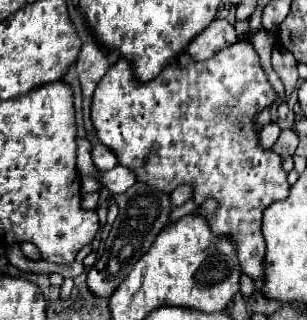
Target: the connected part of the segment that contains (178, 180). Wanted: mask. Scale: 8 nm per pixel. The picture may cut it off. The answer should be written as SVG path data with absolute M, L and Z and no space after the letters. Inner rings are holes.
M238 41L202 63L192 63L188 67L168 65L148 83L138 83L130 73L130 63L120 59L100 79L94 91L90 119L98 141L112 149L118 165L128 167L136 175L136 181L166 195L170 195L178 185L190 185L194 189L192 201L198 205L196 213L208 221L214 235L224 235L236 245L242 273L252 279L262 279L262 255L266 249L260 233L262 213L270 203L286 199L290 189L286 181L288 173L282 169L282 157L272 149L264 149L258 141L260 125L256 115L270 107L276 97L278 93L270 85L254 47L248 41ZM206 199L218 201L218 209L214 213L202 211L202 203Z

